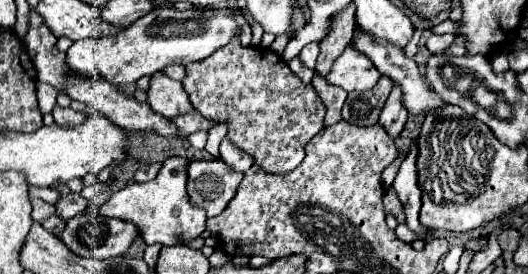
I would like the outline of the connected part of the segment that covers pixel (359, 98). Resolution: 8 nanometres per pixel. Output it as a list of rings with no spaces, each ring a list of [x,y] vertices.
[[[380,77],[378,85],[368,91],[348,93],[348,99],[342,109],[342,119],[356,127],[372,127],[378,123],[380,109],[392,91],[392,81],[388,77]]]

